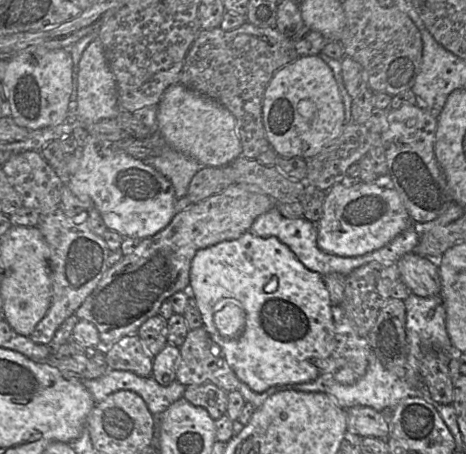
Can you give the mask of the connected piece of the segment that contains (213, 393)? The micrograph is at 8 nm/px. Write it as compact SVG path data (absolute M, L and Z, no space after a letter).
M214 384L186 386L183 397L191 404L205 408L214 420L226 413L227 392Z

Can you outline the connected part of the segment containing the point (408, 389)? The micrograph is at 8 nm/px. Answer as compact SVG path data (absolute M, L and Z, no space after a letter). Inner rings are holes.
M370 346L366 373L359 381L352 385L339 383L330 374L320 374L317 379L311 382L272 386L262 393L256 393L245 383L240 381L237 390L242 394L245 402L252 403L255 408L260 407L269 396L276 392L284 390L297 390L303 392L326 393L332 396L337 404L343 409L349 409L355 406L364 406L371 407L379 412L385 408L394 408L400 401L407 397L413 397L423 393L422 391L416 390L406 381L400 379L398 376L384 368L375 354L370 350Z

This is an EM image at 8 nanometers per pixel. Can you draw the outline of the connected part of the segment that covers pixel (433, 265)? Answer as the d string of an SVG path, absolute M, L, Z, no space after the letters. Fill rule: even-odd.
M415 251L405 254L396 262L400 281L417 296L441 295L441 278L437 261L430 260Z

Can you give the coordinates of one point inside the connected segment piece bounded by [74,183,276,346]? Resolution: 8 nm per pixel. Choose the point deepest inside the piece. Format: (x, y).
(132, 290)

